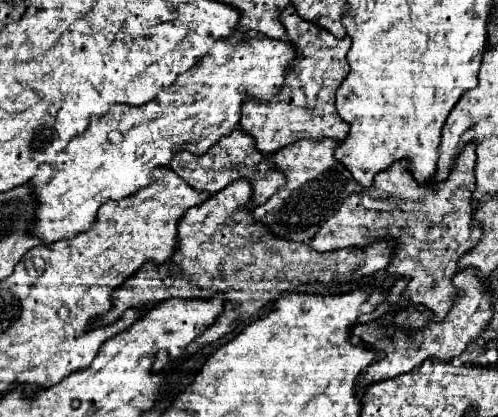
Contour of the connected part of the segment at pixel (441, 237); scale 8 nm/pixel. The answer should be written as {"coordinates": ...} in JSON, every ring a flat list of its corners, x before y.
{"coordinates":[[468,142,454,160,454,166,446,180,442,182,416,182,408,162,396,160,388,170,380,172,372,184,374,198,398,196,402,198,402,206,392,212,366,210,358,198,360,194,350,194,342,206,326,220,318,234,312,238,310,246,318,252,328,252,346,246,368,246,378,238,396,238,394,260,388,264,390,274,408,276,408,286,402,294,402,300,392,312,398,312,406,306,422,304,434,312,434,320,442,320,456,298,456,288,452,284,454,274,458,272,458,260,464,252,468,252,482,234,480,224,474,220,474,164,476,164,476,144]]}

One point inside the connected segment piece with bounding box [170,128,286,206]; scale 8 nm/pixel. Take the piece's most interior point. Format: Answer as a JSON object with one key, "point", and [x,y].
{"point":[235,156]}

